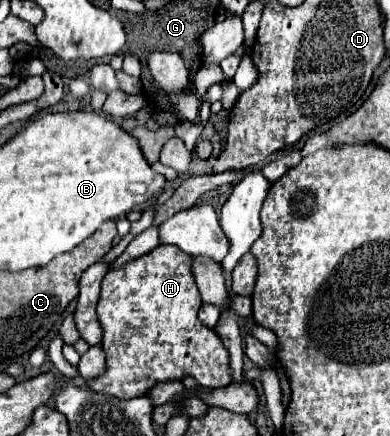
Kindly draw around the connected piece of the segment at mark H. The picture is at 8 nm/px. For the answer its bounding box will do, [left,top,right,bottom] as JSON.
[86,244,230,398]

